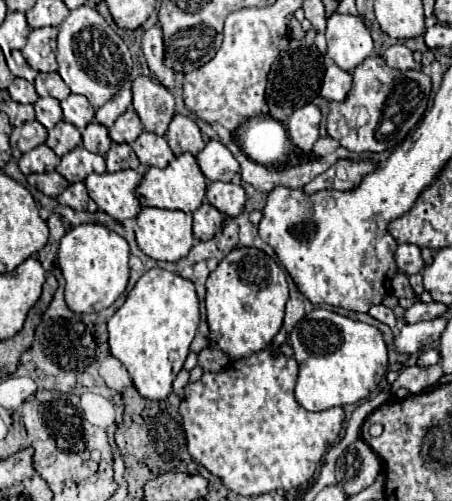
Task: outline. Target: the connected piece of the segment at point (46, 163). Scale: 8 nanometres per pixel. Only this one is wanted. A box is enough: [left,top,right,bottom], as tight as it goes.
[18,146,60,174]

